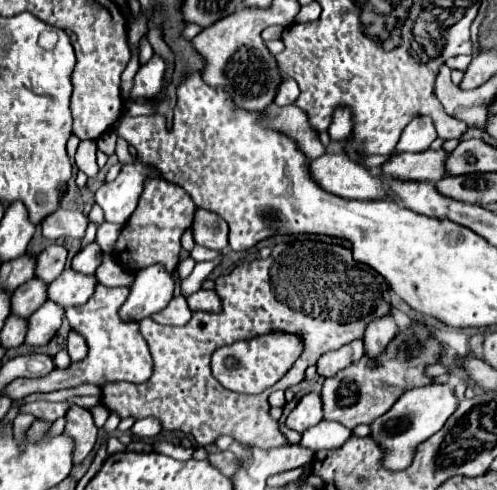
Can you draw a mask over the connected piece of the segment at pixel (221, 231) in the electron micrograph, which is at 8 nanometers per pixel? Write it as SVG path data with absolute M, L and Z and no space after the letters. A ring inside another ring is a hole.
M197 209L193 221L193 239L197 245L223 251L227 247L227 225L215 213Z

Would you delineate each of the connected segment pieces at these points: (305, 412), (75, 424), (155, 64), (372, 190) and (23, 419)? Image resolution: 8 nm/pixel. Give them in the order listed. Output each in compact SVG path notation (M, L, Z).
M307 393L297 407L289 413L285 425L293 431L303 433L305 429L317 425L323 419L323 409L321 409L321 397L317 393Z
M71 405L65 413L65 419L67 423L65 423L63 435L69 435L73 439L75 443L73 465L79 465L89 455L89 451L95 447L99 429L95 427L91 413L79 405Z
M153 55L145 65L139 67L129 95L131 97L157 95L163 87L163 73L165 73L165 61L159 55Z
M327 151L309 161L309 171L315 183L327 193L343 199L385 199L383 183L345 151Z
M17 415L15 421L13 421L13 439L17 443L25 441L25 433L29 429L29 425L33 423L33 417L31 415Z

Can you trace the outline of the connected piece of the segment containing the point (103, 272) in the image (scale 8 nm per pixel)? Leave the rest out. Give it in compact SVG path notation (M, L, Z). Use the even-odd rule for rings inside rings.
M103 254L102 264L95 272L99 283L106 287L129 287L133 283L133 275L110 254Z

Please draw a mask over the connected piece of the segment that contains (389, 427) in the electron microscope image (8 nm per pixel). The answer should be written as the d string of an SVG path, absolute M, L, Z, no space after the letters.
M425 385L405 391L395 405L371 423L371 437L381 445L385 469L397 473L413 463L417 445L435 435L457 409L457 397L449 385Z

